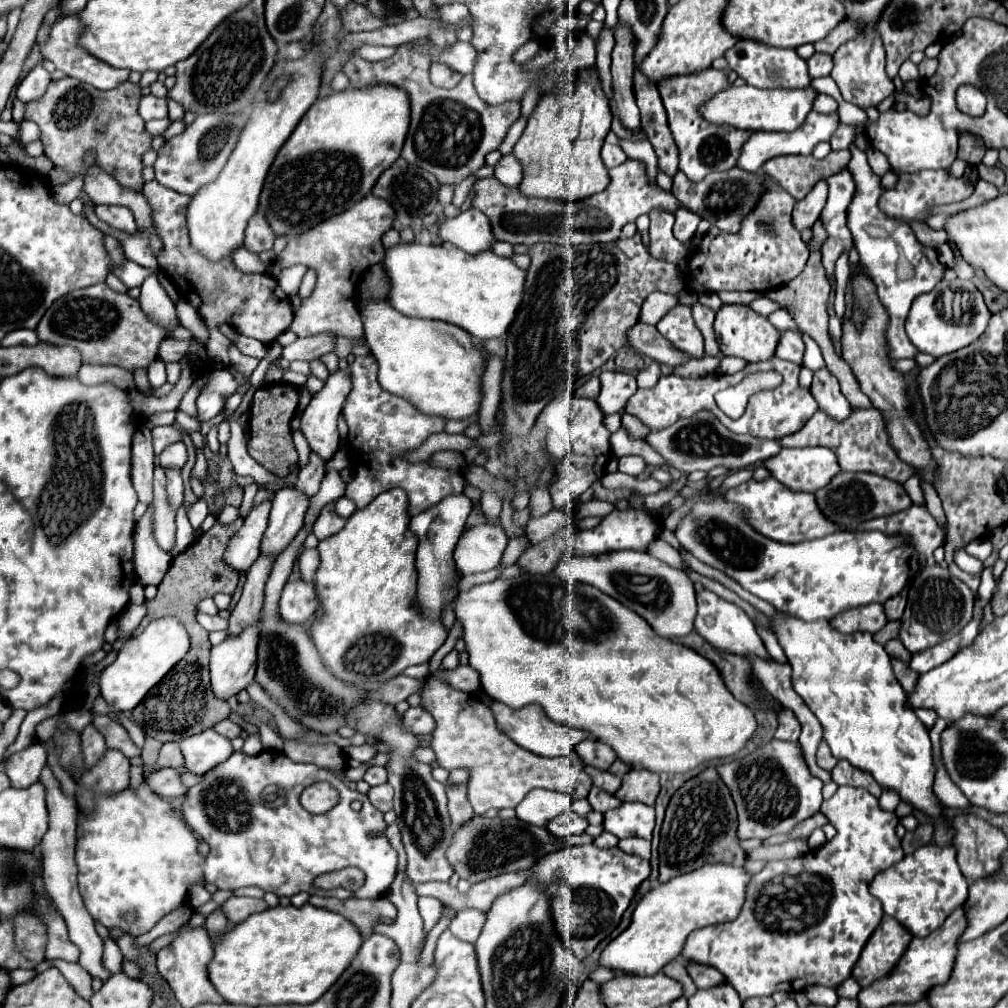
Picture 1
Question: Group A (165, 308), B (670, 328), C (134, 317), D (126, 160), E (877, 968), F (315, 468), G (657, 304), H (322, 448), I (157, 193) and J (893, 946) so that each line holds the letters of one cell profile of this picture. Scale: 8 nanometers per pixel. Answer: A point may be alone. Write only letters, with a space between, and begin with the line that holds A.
A
B
C
D
E J
F
G
H
I

